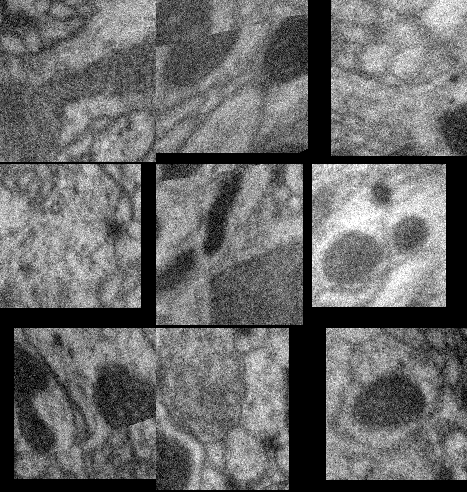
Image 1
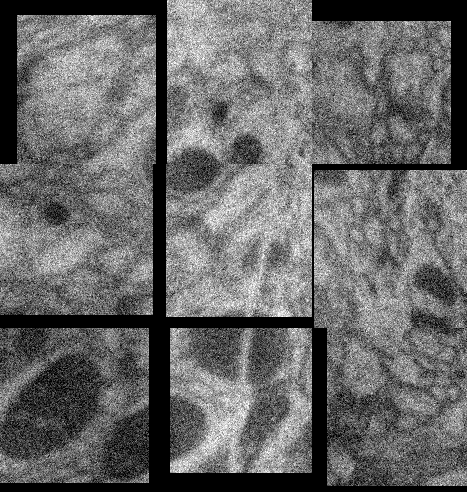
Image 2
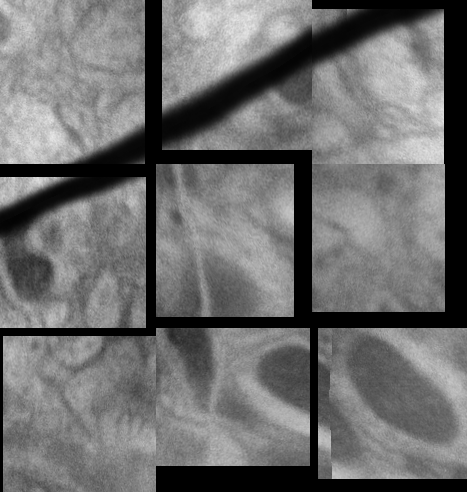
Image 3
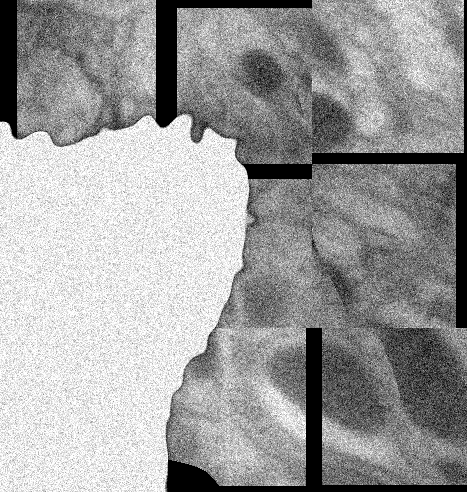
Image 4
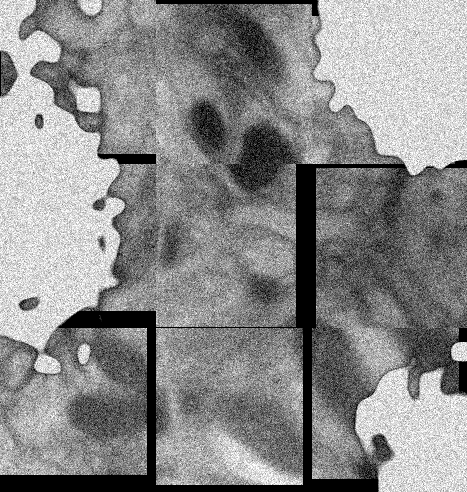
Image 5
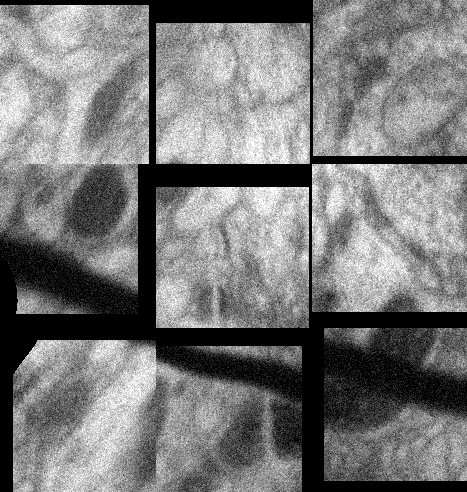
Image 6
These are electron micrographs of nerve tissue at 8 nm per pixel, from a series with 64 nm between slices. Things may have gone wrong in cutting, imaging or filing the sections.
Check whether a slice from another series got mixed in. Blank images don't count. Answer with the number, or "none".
none

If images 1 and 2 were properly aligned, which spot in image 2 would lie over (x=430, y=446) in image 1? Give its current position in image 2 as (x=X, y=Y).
(x=352, y=218)

